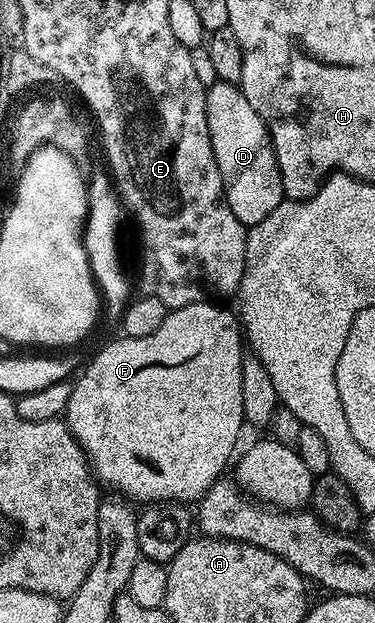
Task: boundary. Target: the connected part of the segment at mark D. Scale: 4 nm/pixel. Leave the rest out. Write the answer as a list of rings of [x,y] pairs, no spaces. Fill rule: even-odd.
[[[217,81],[207,87],[207,123],[213,156],[223,177],[223,189],[233,216],[248,228],[261,224],[261,220],[266,220],[284,203],[281,176],[269,136],[236,83]]]

